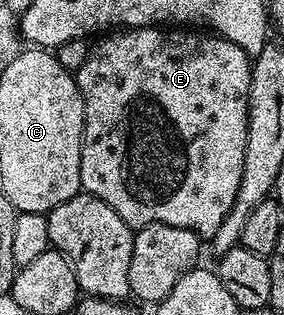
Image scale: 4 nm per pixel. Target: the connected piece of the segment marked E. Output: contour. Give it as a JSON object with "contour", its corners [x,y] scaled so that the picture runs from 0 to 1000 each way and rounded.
{"contour":[[[521,86],[511,92],[437,89],[430,98],[394,102],[387,111],[366,114],[349,127],[363,124],[366,130],[349,130],[338,143],[324,140],[317,146],[299,200],[285,200],[285,213],[261,222],[257,232],[271,276],[292,305],[292,463],[285,467],[285,581],[292,584],[292,600],[317,613],[320,622],[356,632],[370,644],[384,644],[384,657],[398,657],[398,670],[412,670],[412,683],[426,683],[426,695],[440,695],[440,708],[458,714],[465,730],[486,733],[511,714],[581,708],[609,721],[651,721],[665,733],[701,743],[704,756],[739,759],[764,733],[764,721],[778,721],[778,695],[792,695],[792,683],[806,676],[827,641],[835,594],[849,581],[849,543],[863,530],[863,454],[870,451],[870,381],[877,378],[877,251],[884,248],[887,184],[873,181],[863,162],[849,162],[849,149],[835,149],[835,137],[775,117],[754,102],[662,98],[644,86]]]}

